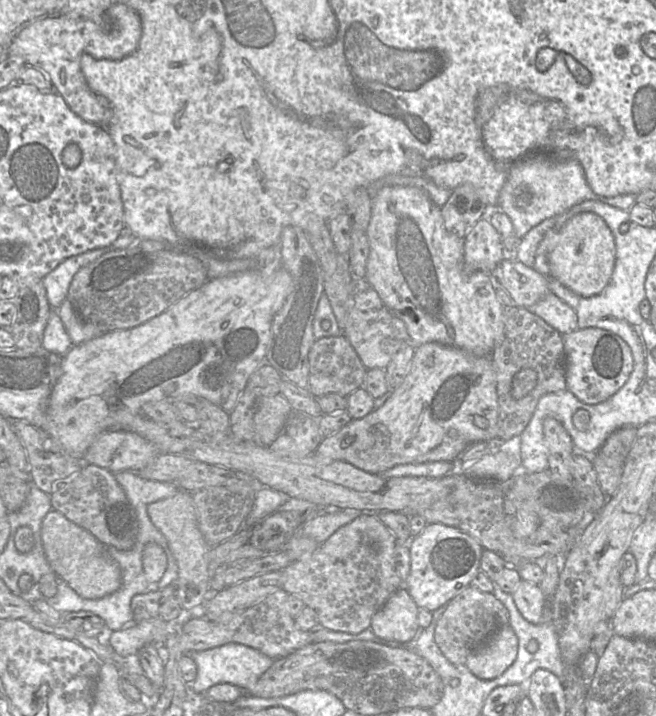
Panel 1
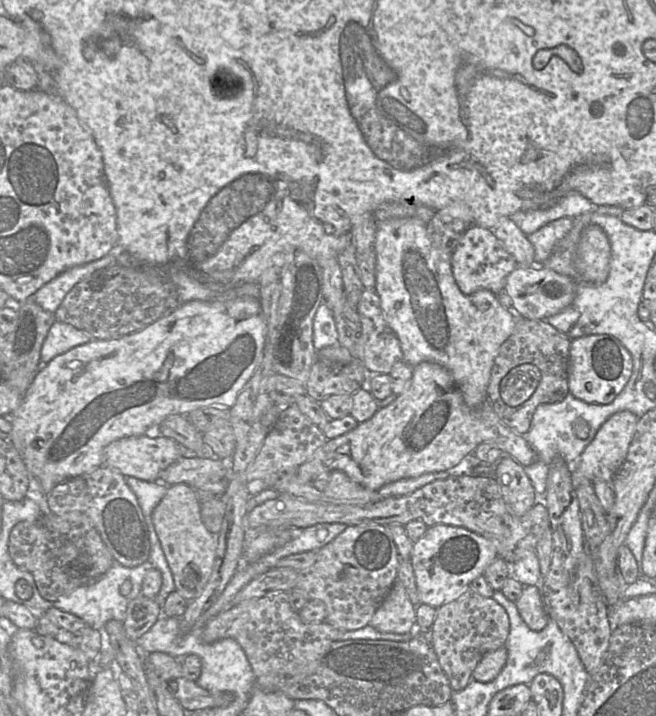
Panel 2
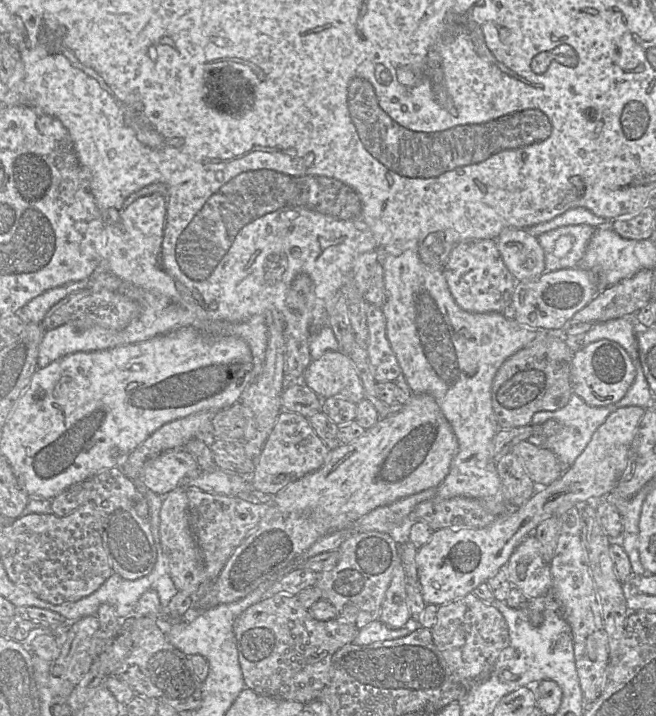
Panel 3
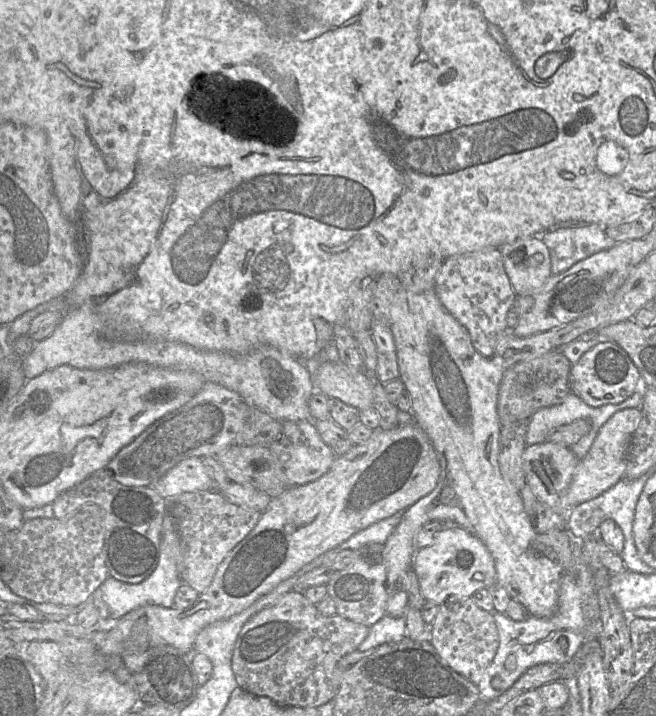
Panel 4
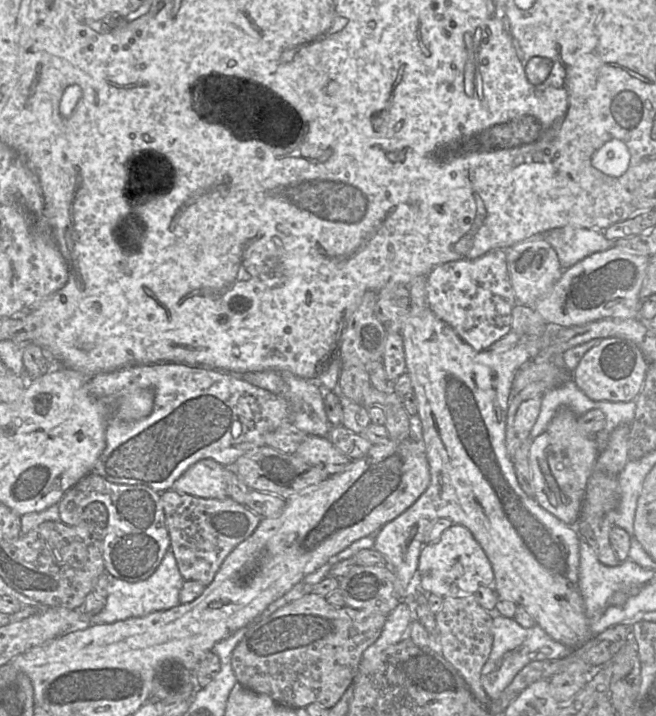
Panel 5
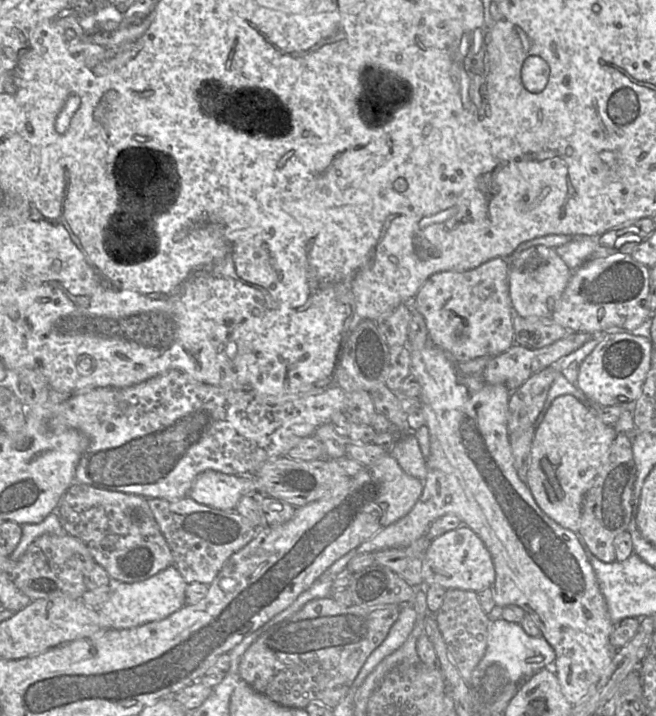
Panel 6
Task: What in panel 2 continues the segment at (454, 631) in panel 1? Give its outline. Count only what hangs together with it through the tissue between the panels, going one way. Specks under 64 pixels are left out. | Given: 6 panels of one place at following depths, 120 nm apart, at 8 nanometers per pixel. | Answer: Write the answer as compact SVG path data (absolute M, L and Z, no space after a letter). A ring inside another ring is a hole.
M471 587L437 609L431 626L431 645L452 691L461 691L468 685L482 657L505 646L509 631L510 621L506 610L493 597L481 596Z

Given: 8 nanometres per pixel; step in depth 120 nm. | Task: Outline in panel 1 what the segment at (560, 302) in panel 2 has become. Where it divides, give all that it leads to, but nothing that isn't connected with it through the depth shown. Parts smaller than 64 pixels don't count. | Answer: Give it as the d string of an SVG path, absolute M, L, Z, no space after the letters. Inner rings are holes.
M504 260L490 273L507 291L513 304L530 308L549 291L549 277L518 260Z

